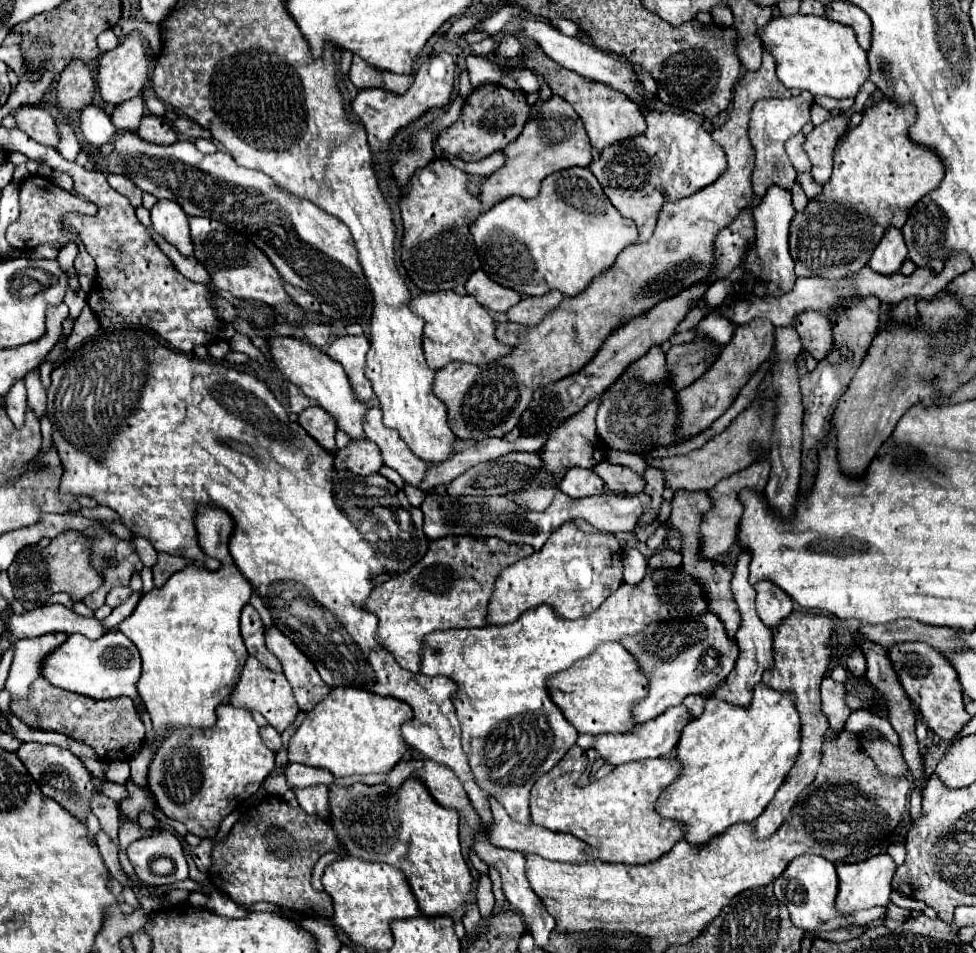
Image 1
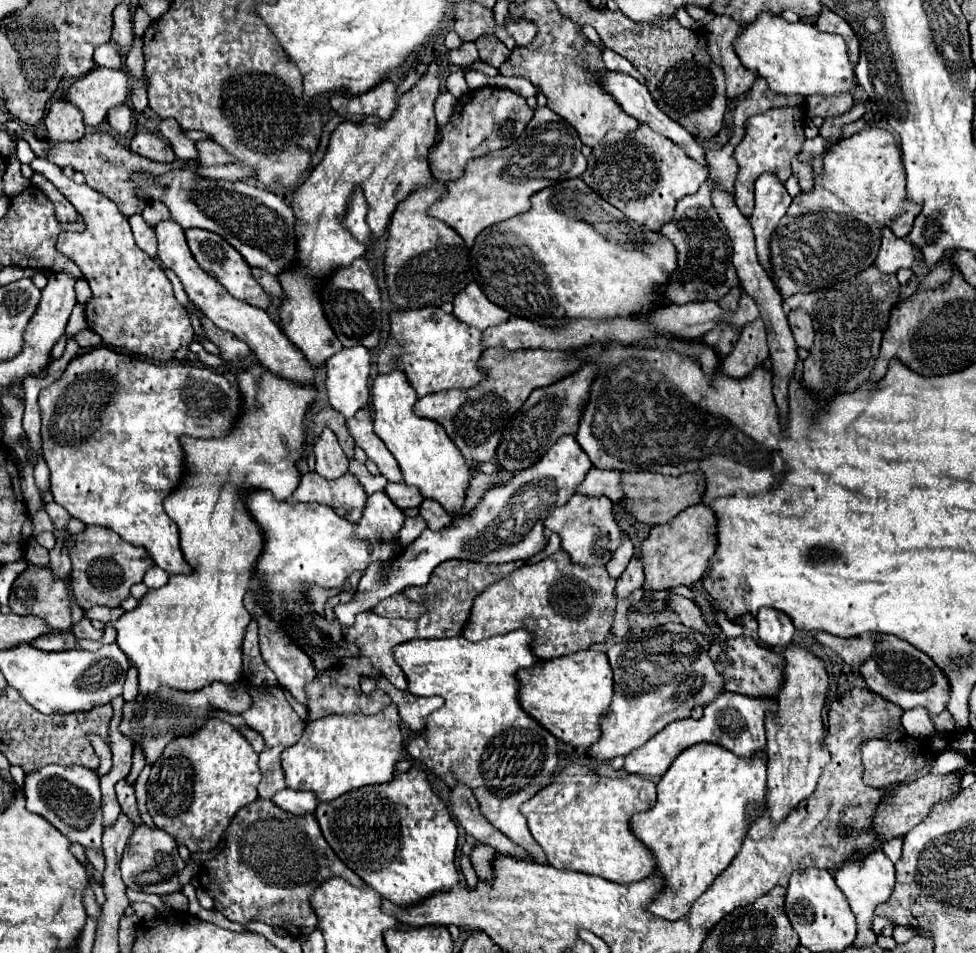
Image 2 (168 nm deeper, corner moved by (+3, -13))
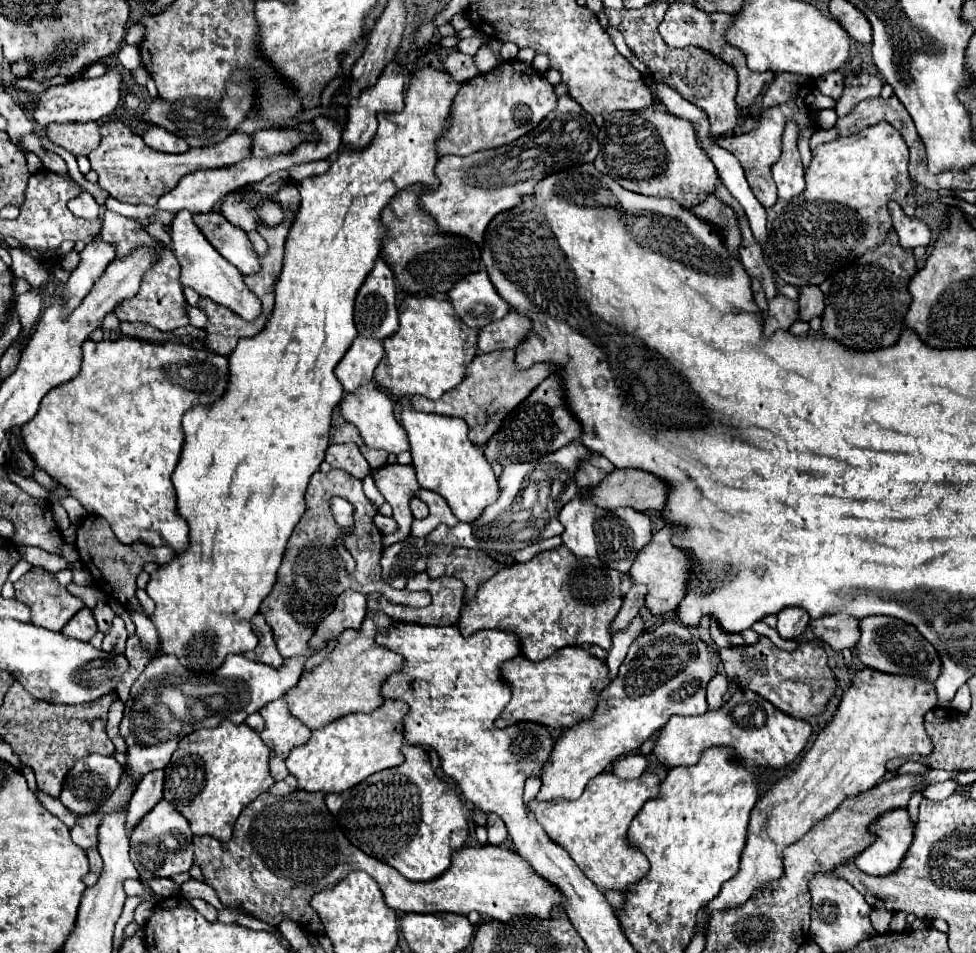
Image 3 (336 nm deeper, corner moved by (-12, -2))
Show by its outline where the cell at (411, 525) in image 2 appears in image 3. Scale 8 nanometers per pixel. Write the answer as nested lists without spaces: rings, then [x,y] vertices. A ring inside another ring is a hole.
[[[378,513],[378,515],[374,515],[374,523],[376,523],[376,527],[378,527],[384,535],[396,531],[396,521],[394,521],[394,517],[384,517],[384,515]]]

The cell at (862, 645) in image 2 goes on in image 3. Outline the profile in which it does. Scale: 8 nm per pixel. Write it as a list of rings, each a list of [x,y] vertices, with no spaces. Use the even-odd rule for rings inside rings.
[[[836,613],[812,619],[810,627],[816,637],[820,637],[824,643],[828,643],[834,651],[852,649],[856,645],[856,639],[860,637],[858,621],[854,617],[844,613]]]

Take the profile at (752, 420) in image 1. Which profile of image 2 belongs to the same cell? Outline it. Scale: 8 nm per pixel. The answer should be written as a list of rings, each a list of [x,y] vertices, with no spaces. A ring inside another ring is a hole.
[[[627,472],[621,476],[621,486],[625,492],[623,506],[643,524],[655,526],[655,524],[665,524],[673,520],[673,516],[677,516],[685,508],[701,502],[705,492],[705,474],[685,472],[679,476],[663,476],[655,472],[635,472],[635,474]]]

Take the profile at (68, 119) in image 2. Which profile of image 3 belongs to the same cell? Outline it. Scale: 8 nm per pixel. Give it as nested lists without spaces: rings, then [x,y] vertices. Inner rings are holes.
[[[96,123],[84,125],[48,125],[46,139],[54,145],[70,151],[74,157],[88,155],[100,145],[100,131]]]

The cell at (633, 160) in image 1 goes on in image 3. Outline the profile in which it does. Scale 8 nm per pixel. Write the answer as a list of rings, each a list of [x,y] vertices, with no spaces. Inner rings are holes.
[[[658,101],[640,111],[614,111],[606,115],[598,141],[600,153],[594,167],[632,193],[670,197],[692,209],[718,185],[716,167],[696,145],[692,125],[686,119],[668,113]]]

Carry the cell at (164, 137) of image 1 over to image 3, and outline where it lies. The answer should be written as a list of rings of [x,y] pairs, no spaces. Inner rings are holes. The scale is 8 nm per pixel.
[[[148,127],[142,139],[150,149],[160,153],[184,153],[188,149],[188,143],[184,139],[164,131],[162,127]]]

